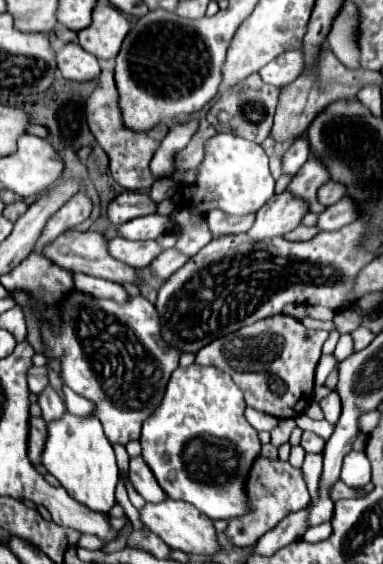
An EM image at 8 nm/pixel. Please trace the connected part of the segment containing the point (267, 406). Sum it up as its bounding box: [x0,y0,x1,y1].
[196,314,326,420]

